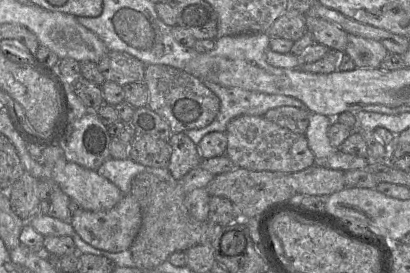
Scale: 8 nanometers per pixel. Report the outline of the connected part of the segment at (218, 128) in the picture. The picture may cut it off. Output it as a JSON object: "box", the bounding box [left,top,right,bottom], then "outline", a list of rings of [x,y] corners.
{"box":[184,81,306,145],"outline":[[[204,81],[204,84],[220,99],[220,111],[207,127],[184,132],[196,145],[208,133],[225,133],[228,124],[240,116],[264,116],[267,111],[282,106],[306,109],[301,101],[290,96],[225,87],[211,81]]]}

